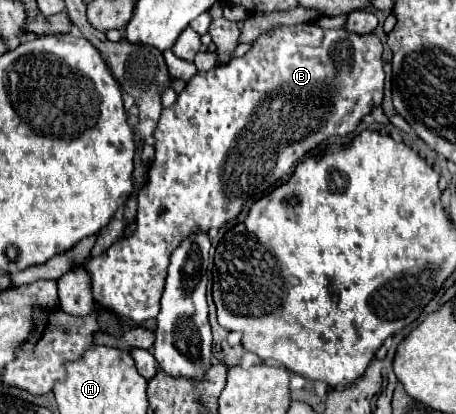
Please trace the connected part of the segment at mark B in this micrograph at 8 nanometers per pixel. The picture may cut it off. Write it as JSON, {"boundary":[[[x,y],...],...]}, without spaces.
{"boundary":[[[302,23],[302,25],[292,25],[292,27],[276,27],[276,29],[268,31],[268,33],[262,33],[254,41],[252,49],[244,57],[236,57],[228,65],[216,65],[210,71],[198,71],[186,83],[186,87],[178,95],[176,103],[162,109],[162,115],[160,115],[158,125],[154,129],[156,155],[154,155],[154,161],[150,163],[150,169],[148,169],[148,181],[144,185],[144,189],[138,193],[138,205],[140,205],[140,215],[136,215],[136,221],[140,217],[138,229],[134,231],[132,237],[112,243],[102,255],[92,257],[86,263],[86,267],[88,267],[90,275],[92,275],[94,299],[102,307],[106,307],[106,309],[110,309],[110,311],[114,311],[118,315],[130,317],[130,319],[134,319],[138,323],[144,323],[146,319],[156,317],[158,311],[160,311],[160,297],[162,297],[162,291],[164,291],[168,261],[170,261],[172,251],[182,243],[182,239],[186,239],[188,235],[194,235],[194,233],[208,233],[208,231],[214,233],[224,223],[234,221],[248,201],[256,201],[262,195],[266,195],[276,185],[276,181],[282,179],[284,175],[288,175],[292,171],[294,163],[298,163],[298,159],[302,159],[308,151],[316,149],[320,143],[324,143],[332,135],[344,137],[344,135],[352,133],[356,129],[356,125],[362,121],[362,117],[368,115],[374,107],[378,107],[382,103],[382,97],[384,97],[384,69],[382,69],[380,55],[382,55],[382,43],[380,43],[380,39],[376,35],[356,35],[356,33],[350,33],[346,29],[338,29],[338,31],[336,29],[320,29],[316,25]]]}

